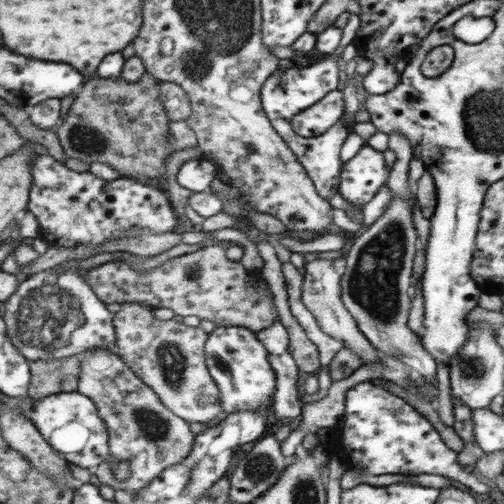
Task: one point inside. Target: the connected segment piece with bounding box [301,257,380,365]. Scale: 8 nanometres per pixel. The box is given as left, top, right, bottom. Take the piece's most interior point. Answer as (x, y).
(321, 293)

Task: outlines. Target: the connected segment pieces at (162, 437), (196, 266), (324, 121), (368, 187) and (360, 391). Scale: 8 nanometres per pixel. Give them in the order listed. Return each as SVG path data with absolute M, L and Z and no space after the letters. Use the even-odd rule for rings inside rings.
M98 348L80 357L77 391L98 402L97 410L102 410L102 418L106 418L105 426L110 426L110 458L92 471L102 485L136 495L148 488L166 469L180 464L192 452L195 440L190 426L174 414L161 401L161 397L124 364L116 352ZM122 460L128 460L131 470L130 477L125 481L118 480L112 472L113 463Z
M221 245L206 246L195 252L170 258L160 266L148 272L142 272L142 274L134 271L127 263L112 260L89 269L85 279L88 280L93 291L106 301L106 304L144 302L154 308L170 308L178 316L199 316L200 319L211 320L216 326L244 326L249 327L252 331L262 330L272 325L274 321L278 321L279 316L270 288L269 296L266 296L265 291L258 291L248 284L248 280L261 280L260 274L256 274L256 271L246 270L240 262L233 259L228 260L226 253Z
M332 90L316 104L298 112L292 118L292 128L302 138L317 138L336 124L336 120L344 114L344 105L343 90Z
M365 144L354 158L343 164L340 194L352 205L363 207L387 185L390 174L384 154Z
M370 380L354 385L346 395L345 409L340 423L330 428L332 437L324 443L331 450L331 456L341 458L348 468L356 466L362 468L366 474L380 476L380 474L440 474L447 479L458 481L476 493L488 493L492 487L484 484L480 476L466 470L464 465L458 463L458 453L451 450L435 428L420 412L416 411L400 396L393 395L386 388L374 385Z

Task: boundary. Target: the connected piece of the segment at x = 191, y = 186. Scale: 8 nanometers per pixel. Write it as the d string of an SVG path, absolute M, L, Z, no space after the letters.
M207 158L187 161L177 174L180 186L192 192L208 191L213 183L217 168Z

